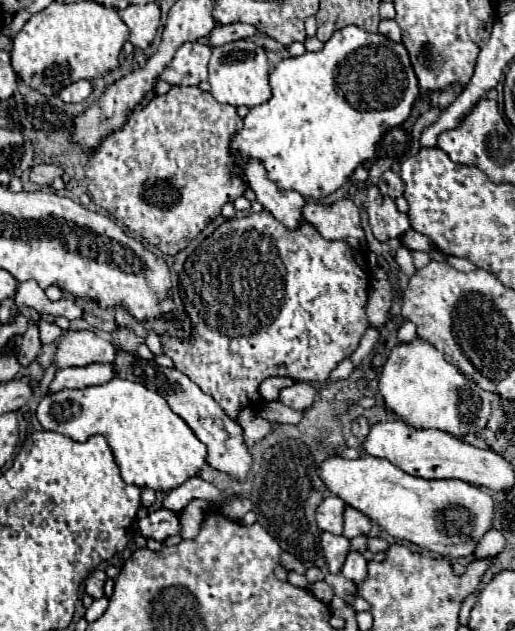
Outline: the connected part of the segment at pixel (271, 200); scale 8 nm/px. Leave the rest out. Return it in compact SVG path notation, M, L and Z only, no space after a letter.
M258 160L246 164L246 180L254 190L256 200L286 228L296 230L302 222L302 206L306 200L294 190L278 190L278 186L266 176L264 166Z

